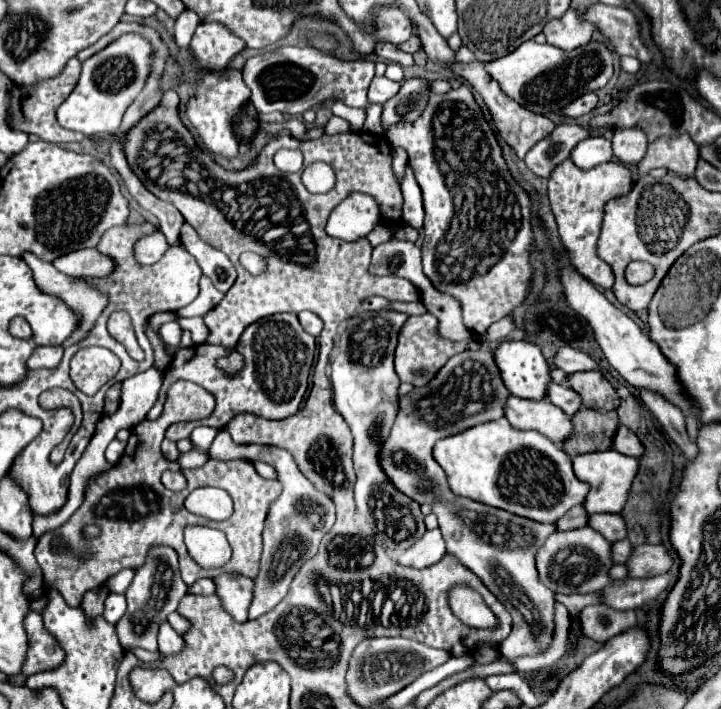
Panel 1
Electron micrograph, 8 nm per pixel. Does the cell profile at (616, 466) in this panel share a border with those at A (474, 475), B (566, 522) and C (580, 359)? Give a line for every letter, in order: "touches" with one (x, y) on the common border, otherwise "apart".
A: touches (581, 479)
B: touches (586, 509)
C: apart

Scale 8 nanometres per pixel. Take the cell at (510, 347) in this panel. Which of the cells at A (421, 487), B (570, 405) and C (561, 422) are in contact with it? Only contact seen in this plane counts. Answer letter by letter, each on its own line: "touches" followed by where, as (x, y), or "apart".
A: touches (500, 374)
B: touches (547, 390)
C: touches (527, 398)

